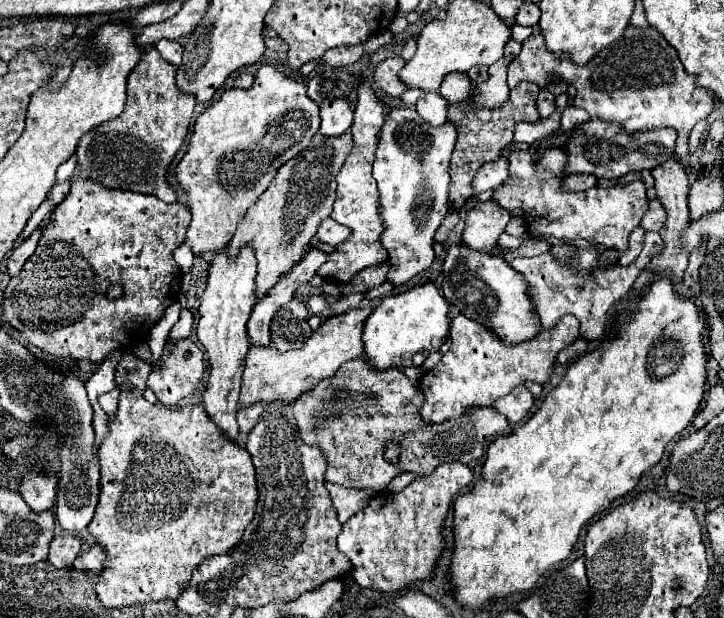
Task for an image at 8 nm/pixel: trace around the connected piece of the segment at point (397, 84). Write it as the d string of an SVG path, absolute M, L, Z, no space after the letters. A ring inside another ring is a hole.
M389 58L375 66L373 84L375 88L399 98L407 88L403 88L403 82L399 80L399 70L403 68L403 58Z

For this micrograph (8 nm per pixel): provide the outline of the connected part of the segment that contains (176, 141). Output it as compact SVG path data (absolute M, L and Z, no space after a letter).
M147 48L127 80L125 110L79 140L77 162L81 170L105 188L153 194L163 202L175 202L175 190L169 188L165 172L187 136L193 108L195 98L177 92L175 66L163 60L155 48Z

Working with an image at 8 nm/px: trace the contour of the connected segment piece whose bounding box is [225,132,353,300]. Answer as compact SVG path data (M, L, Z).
M345 132L337 138L327 138L323 134L315 134L311 144L295 158L291 158L283 168L279 168L271 186L263 192L263 196L249 208L245 220L239 222L237 232L227 244L227 256L233 260L239 256L243 246L251 246L257 258L257 278L255 292L257 300L263 300L271 288L279 284L281 278L291 272L307 252L311 238L315 238L319 224L331 214L335 202L337 174L353 148L353 136Z

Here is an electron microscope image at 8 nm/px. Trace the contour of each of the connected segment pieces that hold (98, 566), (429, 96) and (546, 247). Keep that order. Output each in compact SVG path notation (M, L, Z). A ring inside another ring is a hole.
M93 544L87 552L81 552L73 562L76 570L85 570L85 572L91 570L95 574L103 572L105 564L107 564L107 552L99 544Z
M425 92L415 104L419 116L431 126L441 126L447 120L447 100L437 92Z
M535 238L523 240L522 245L514 251L504 252L499 248L496 248L495 251L499 252L502 257L510 263L518 256L534 257L541 255L545 252L548 252L551 249L551 246L552 245L550 245L548 242L545 242L545 240Z

